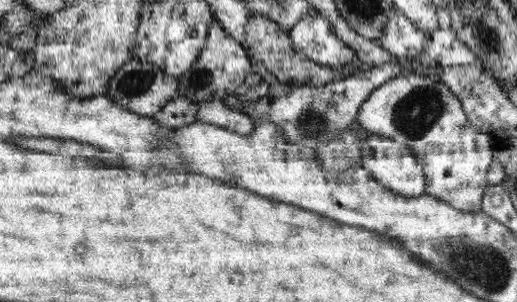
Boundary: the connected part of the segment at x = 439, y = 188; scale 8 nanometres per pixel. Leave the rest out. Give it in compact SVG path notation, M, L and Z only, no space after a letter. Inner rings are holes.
M413 72L389 79L373 90L356 119L365 135L381 135L411 148L423 165L427 194L457 210L482 210L483 193L488 185L486 174L495 160L496 147L490 136L471 127L461 101L436 76L424 77Z

